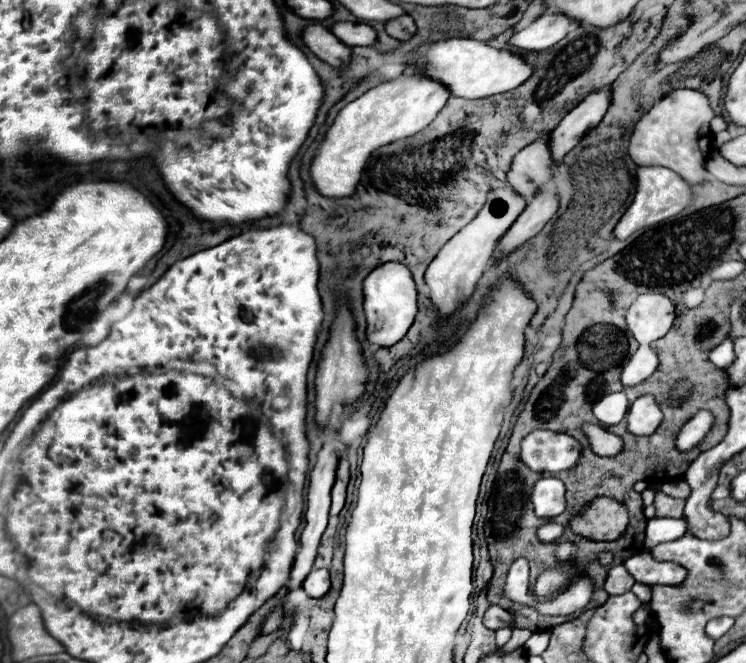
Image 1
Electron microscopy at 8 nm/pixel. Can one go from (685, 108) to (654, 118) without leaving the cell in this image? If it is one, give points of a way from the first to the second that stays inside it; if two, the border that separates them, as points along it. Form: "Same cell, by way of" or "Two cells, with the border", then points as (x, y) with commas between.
Same cell, by way of (669, 113)

